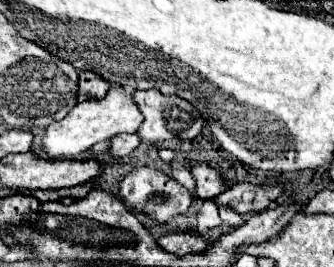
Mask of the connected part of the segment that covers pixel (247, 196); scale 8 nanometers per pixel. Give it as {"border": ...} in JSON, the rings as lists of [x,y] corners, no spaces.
{"border":[[[236,184],[230,190],[222,192],[216,198],[216,204],[218,206],[230,206],[240,216],[248,216],[252,212],[258,212],[258,210],[268,208],[268,204],[272,204],[282,192],[284,192],[284,188],[280,184],[278,186]]]}

